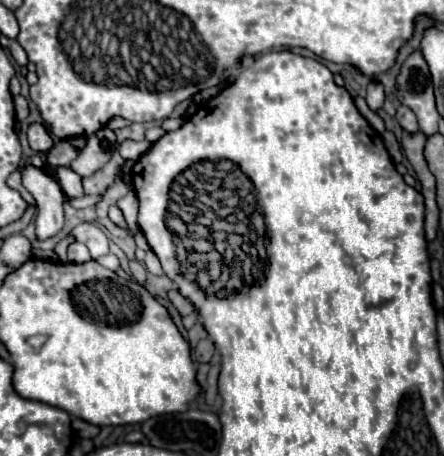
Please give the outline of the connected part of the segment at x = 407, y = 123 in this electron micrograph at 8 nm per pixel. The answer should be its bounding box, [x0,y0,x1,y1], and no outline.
[395,107,419,133]

